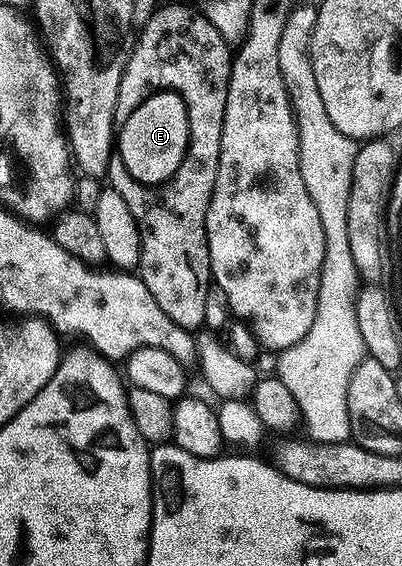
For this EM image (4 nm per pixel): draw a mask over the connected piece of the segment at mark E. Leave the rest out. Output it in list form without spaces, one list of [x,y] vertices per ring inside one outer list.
[[[168,90],[152,92],[128,118],[120,121],[115,132],[115,152],[119,157],[119,162],[127,166],[127,174],[131,174],[131,178],[135,178],[140,184],[160,186],[169,183],[179,170],[188,149],[189,108],[178,92]]]

